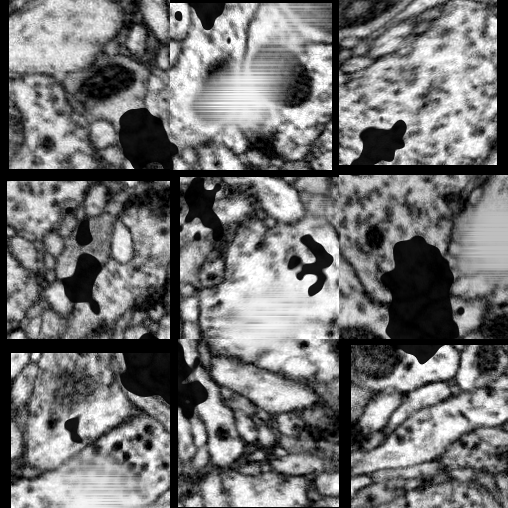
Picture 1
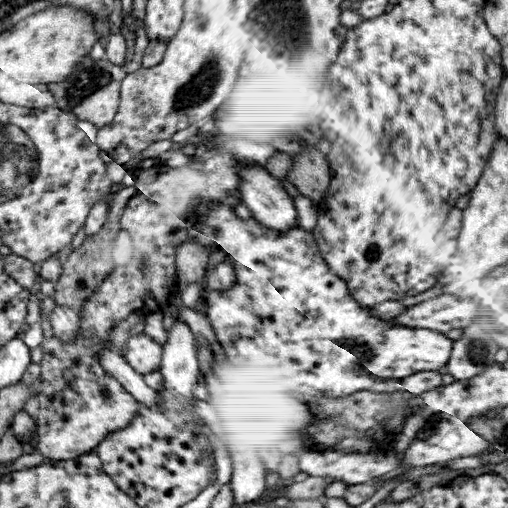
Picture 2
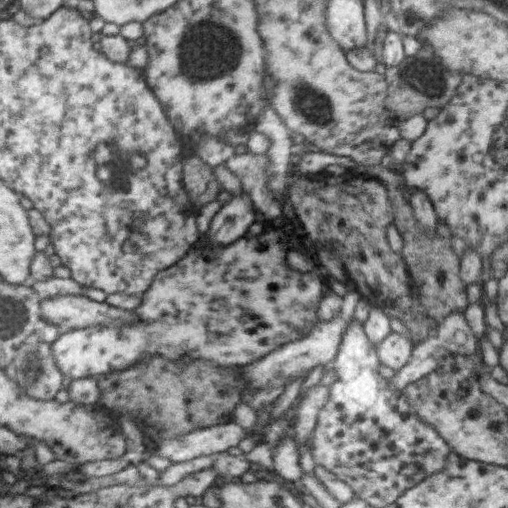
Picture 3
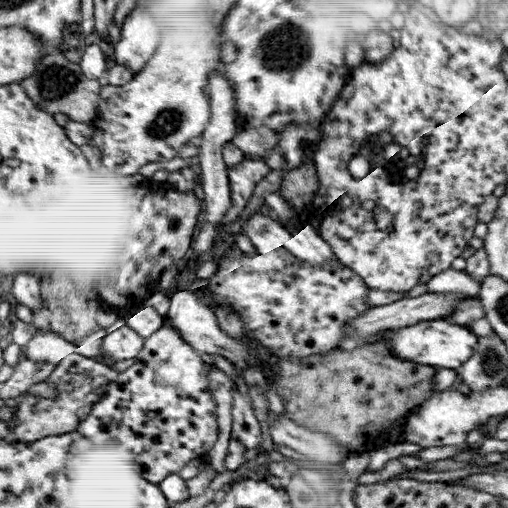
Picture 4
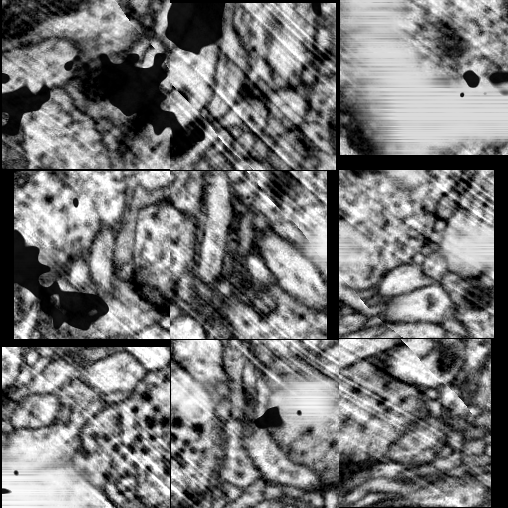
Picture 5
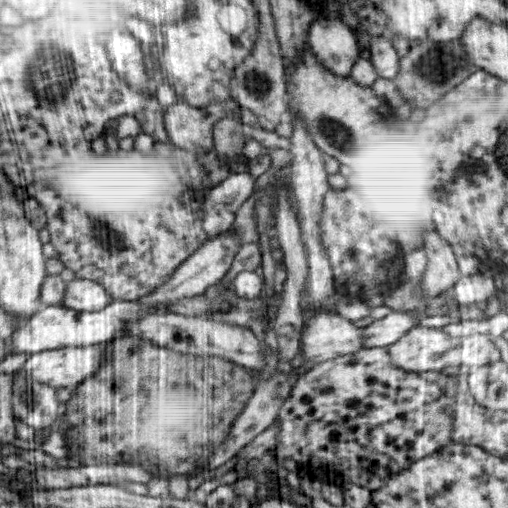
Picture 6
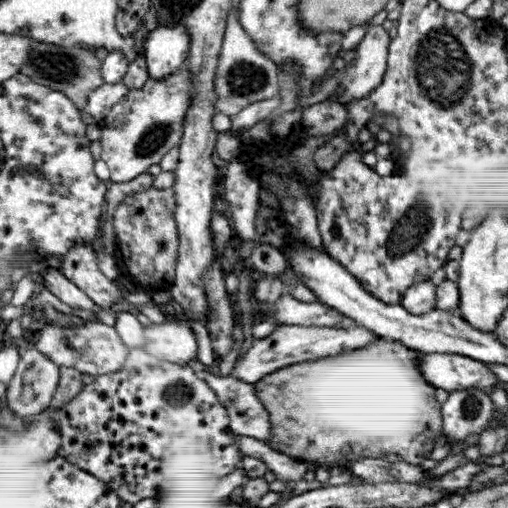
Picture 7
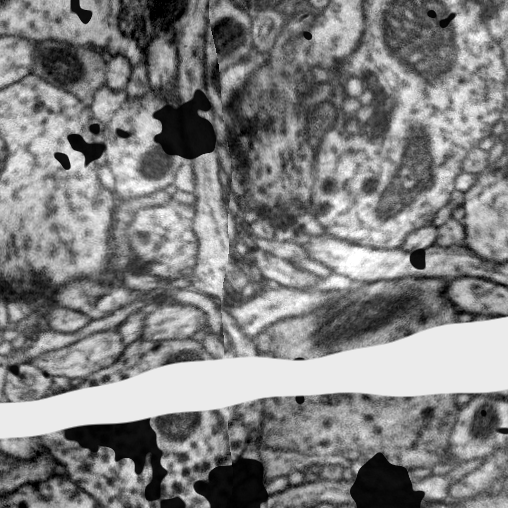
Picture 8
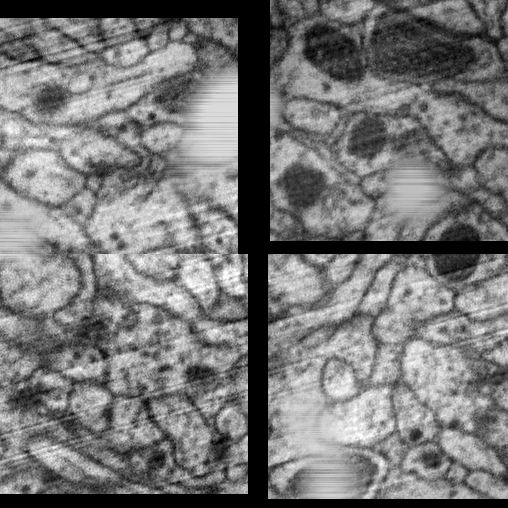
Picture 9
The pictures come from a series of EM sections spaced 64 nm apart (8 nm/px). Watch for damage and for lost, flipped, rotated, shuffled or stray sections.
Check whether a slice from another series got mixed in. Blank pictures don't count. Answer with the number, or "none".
9

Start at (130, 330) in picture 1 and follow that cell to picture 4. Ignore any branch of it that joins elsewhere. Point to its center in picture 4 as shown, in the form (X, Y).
(122, 344)

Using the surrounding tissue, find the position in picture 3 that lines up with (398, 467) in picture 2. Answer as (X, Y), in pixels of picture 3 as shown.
(141, 456)

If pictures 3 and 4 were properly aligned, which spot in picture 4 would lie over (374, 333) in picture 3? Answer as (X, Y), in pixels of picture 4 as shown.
(149, 323)

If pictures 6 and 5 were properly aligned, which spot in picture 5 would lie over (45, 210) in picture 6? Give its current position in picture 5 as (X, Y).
(439, 201)

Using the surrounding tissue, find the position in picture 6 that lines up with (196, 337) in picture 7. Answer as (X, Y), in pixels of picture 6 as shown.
(312, 332)

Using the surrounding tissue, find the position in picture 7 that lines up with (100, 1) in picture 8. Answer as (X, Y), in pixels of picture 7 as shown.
(92, 3)

